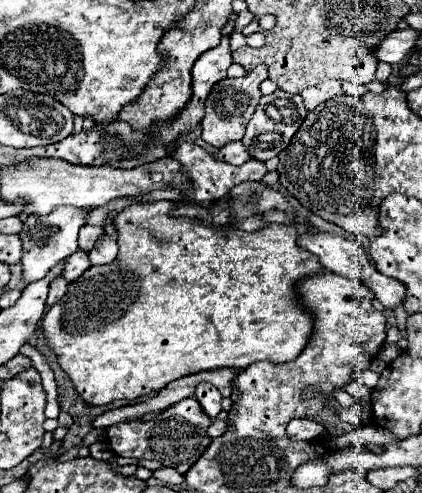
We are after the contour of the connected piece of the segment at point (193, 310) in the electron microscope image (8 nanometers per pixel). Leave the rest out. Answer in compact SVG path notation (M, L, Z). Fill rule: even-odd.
M161 200L161 202L147 202L139 206L127 206L123 212L119 212L113 220L113 226L117 230L117 244L119 244L119 254L117 258L107 264L107 266L91 266L79 280L69 282L67 292L63 300L53 304L47 314L43 316L43 334L47 346L55 352L57 364L61 370L71 378L75 390L79 396L89 404L89 406L105 406L111 404L113 400L135 400L141 396L147 396L151 392L163 390L169 382L197 374L203 370L215 370L215 368L235 368L235 370L245 370L249 364L259 362L259 360L271 360L271 362L289 362L295 356L301 354L305 348L311 330L313 330L313 318L311 314L303 312L303 308L295 302L295 284L297 280L317 274L323 268L319 266L317 256L311 256L311 252L305 252L297 246L297 230L295 226L283 226L283 224L269 224L263 230L257 232L243 232L237 226L221 226L215 228L211 222L199 220L199 218L171 218L169 208L171 202Z

